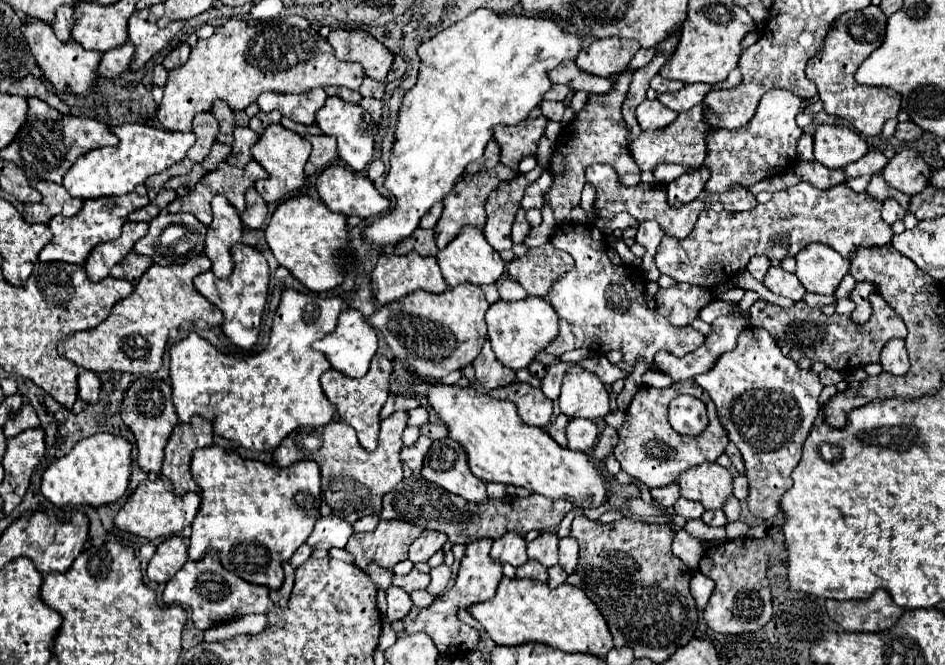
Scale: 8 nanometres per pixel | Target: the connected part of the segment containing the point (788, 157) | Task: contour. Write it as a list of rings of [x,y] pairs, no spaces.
[[[771,89],[763,95],[755,117],[747,127],[741,129],[713,129],[709,135],[709,155],[705,167],[711,169],[711,177],[705,185],[709,193],[723,193],[731,183],[745,183],[745,187],[755,185],[761,179],[767,179],[775,173],[785,171],[797,163],[797,139],[803,135],[803,129],[797,127],[795,117],[807,107],[807,99],[797,97],[787,89]]]

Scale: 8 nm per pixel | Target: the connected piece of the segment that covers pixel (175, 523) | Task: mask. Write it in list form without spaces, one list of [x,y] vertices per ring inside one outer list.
[[[159,475],[155,479],[145,479],[135,493],[129,495],[125,505],[119,509],[115,517],[115,527],[145,539],[159,539],[159,537],[171,537],[181,533],[185,527],[189,527],[199,511],[201,497],[197,493],[187,495],[175,495],[171,491],[171,481],[165,475]]]

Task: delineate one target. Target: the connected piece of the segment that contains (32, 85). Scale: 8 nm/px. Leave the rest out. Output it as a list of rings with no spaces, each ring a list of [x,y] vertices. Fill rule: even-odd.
[[[27,75],[25,79],[17,79],[11,87],[9,87],[11,95],[19,95],[19,97],[39,97],[41,101],[45,101],[49,107],[57,109],[59,113],[69,113],[69,107],[51,91],[47,91],[47,87],[43,85],[41,79],[35,79],[33,75]]]

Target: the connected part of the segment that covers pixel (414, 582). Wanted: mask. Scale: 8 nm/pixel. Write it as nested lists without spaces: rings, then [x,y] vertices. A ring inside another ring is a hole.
[[[413,567],[413,571],[411,571],[409,575],[394,575],[393,577],[393,585],[399,585],[399,587],[405,589],[407,593],[417,591],[417,589],[427,589],[429,581],[431,581],[431,577],[429,577],[427,573],[419,573],[415,567]]]

